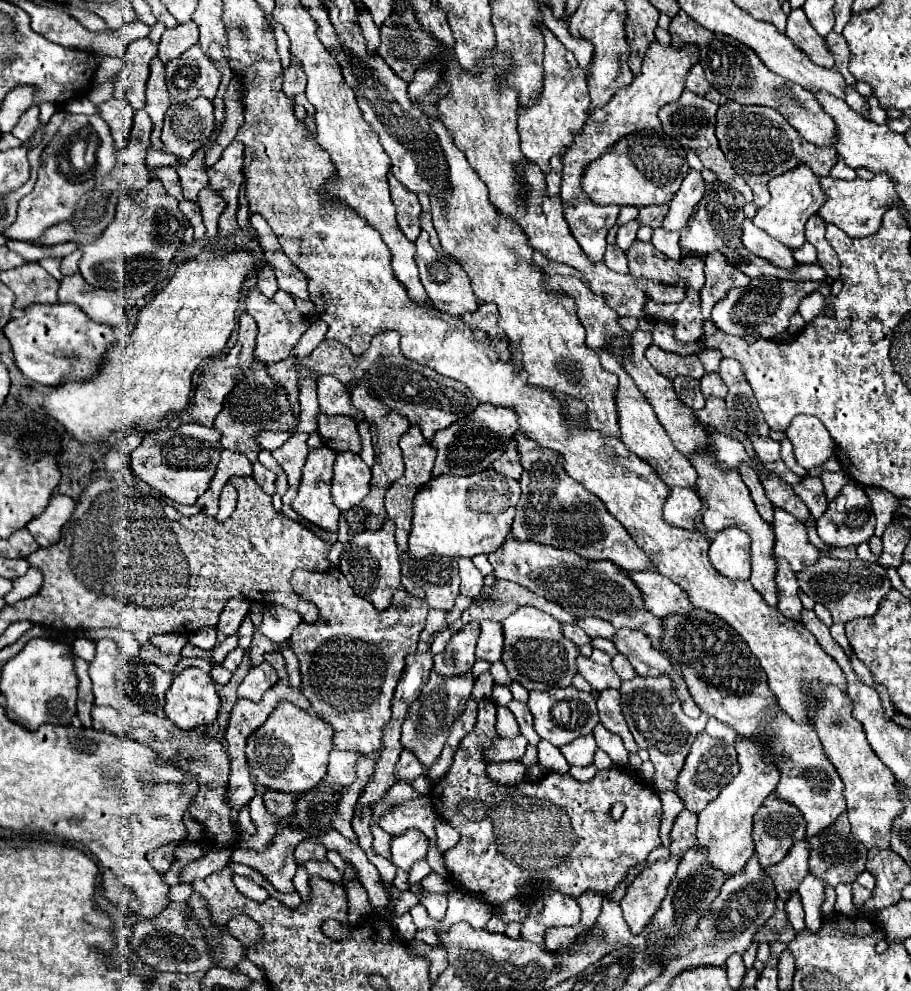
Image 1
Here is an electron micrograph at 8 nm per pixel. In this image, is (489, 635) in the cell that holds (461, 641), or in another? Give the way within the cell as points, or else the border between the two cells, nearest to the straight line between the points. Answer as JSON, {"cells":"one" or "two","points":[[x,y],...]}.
{"cells":"two","points":[[477,660],[477,658],[475,657],[475,649],[477,646],[477,639],[480,633],[480,623]]}

